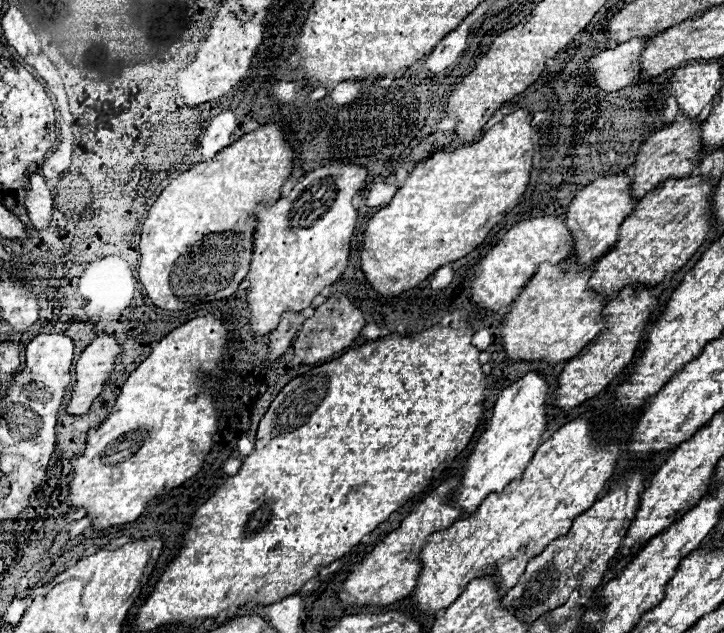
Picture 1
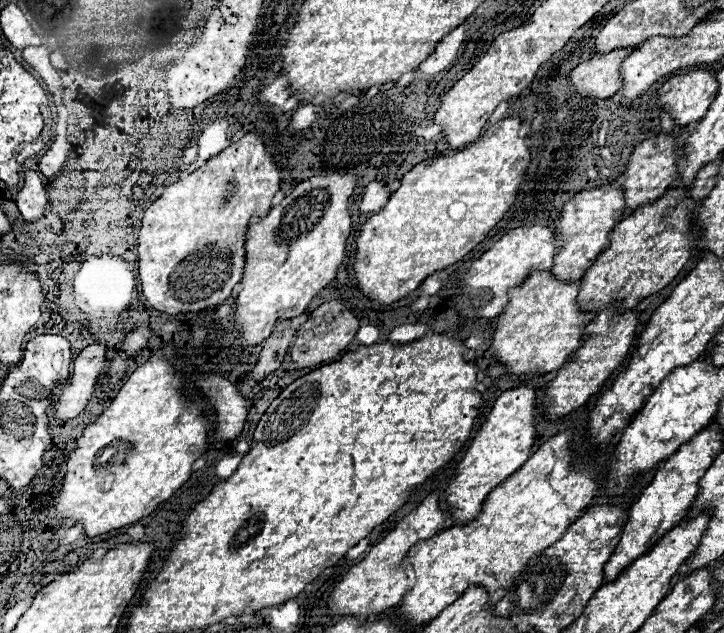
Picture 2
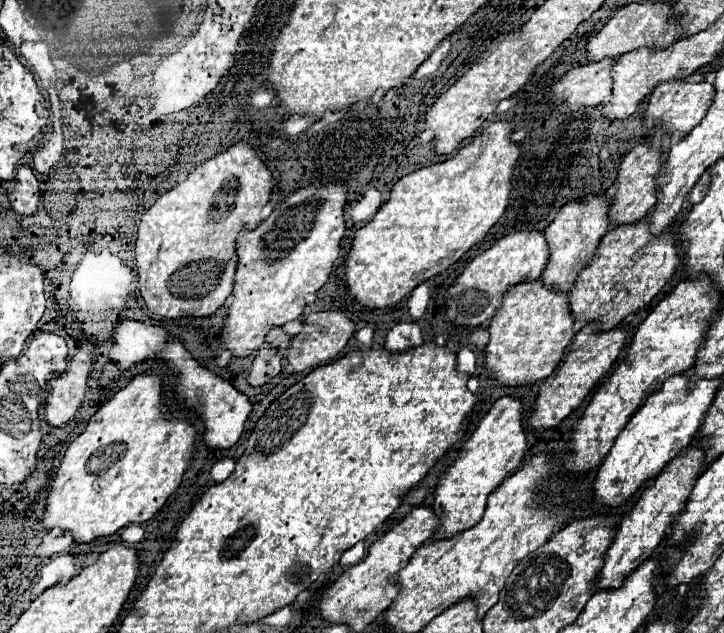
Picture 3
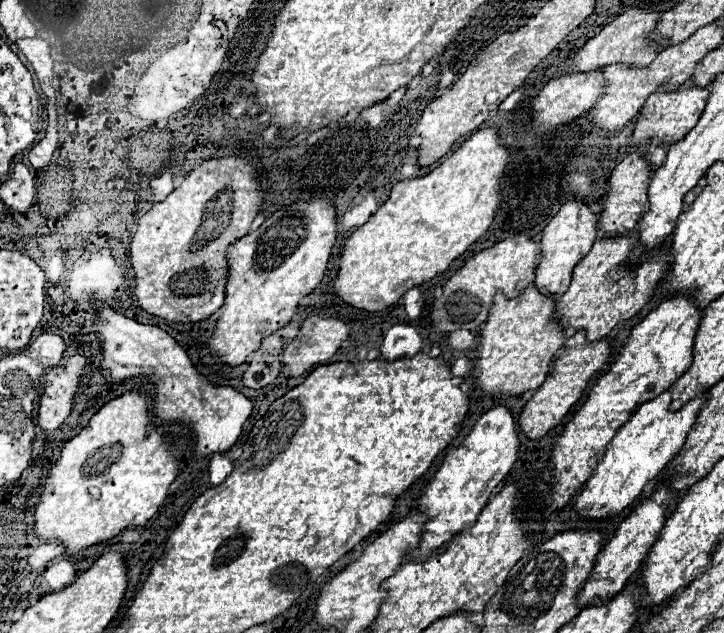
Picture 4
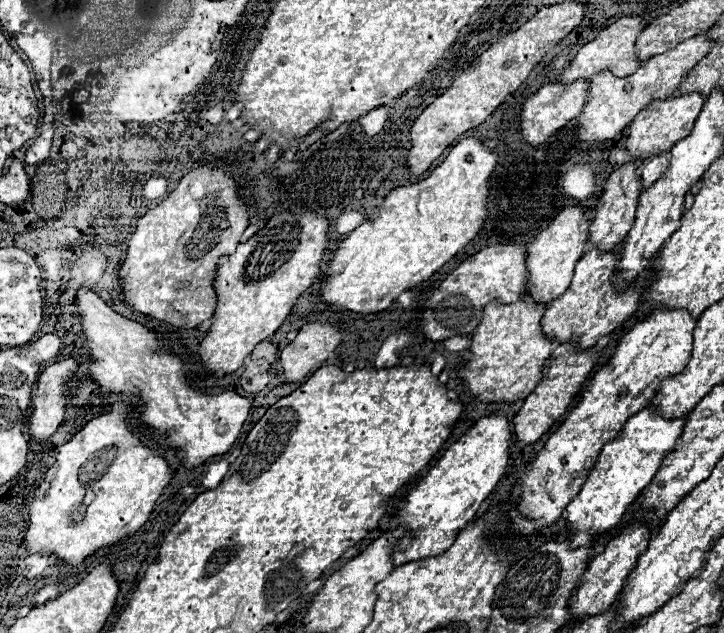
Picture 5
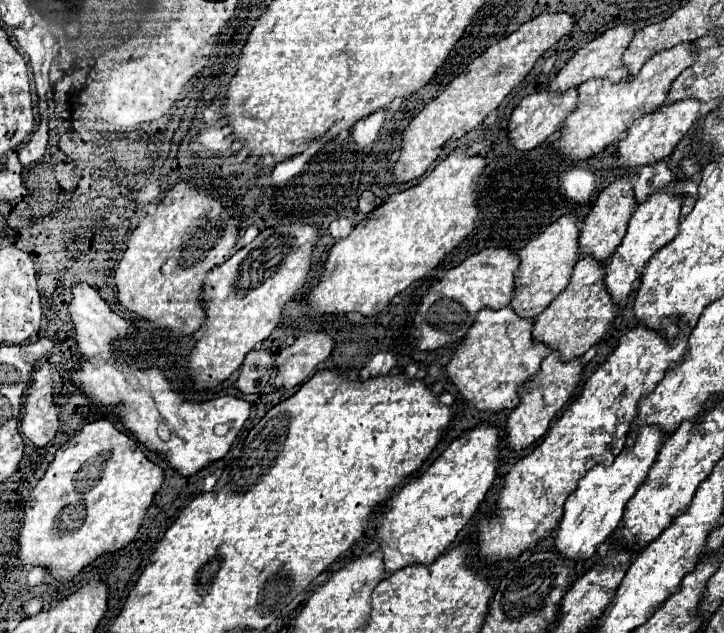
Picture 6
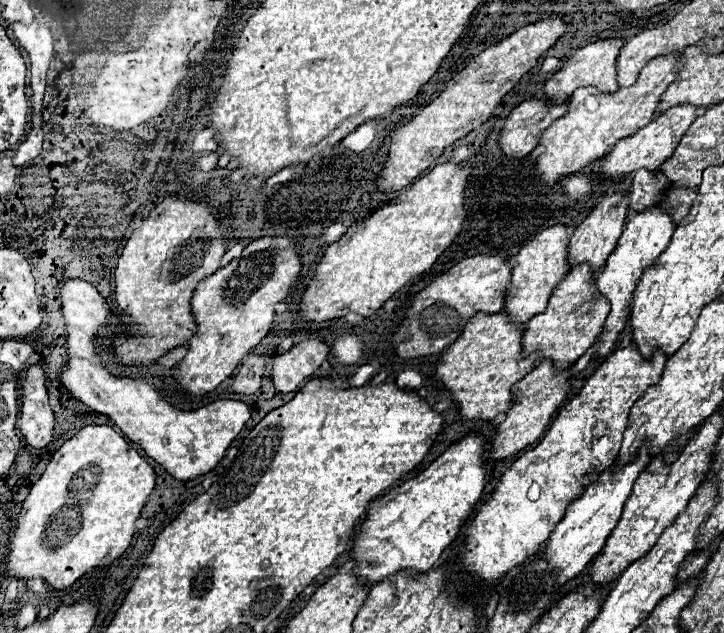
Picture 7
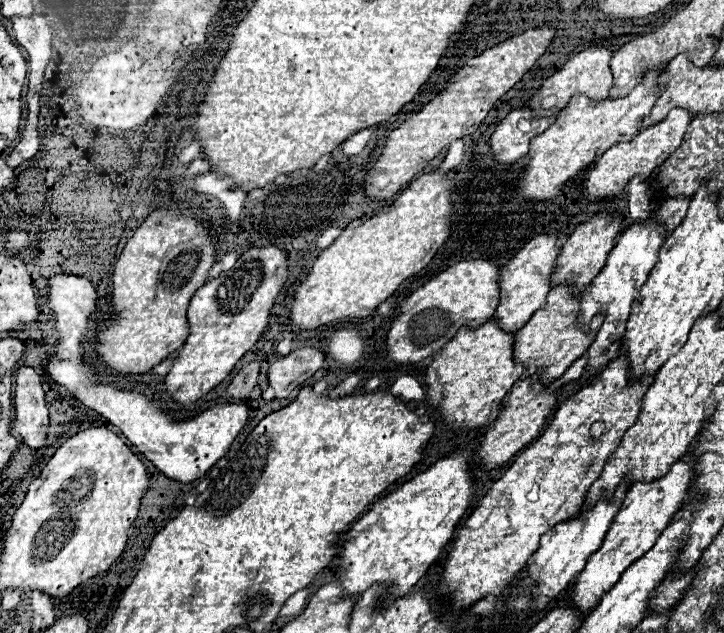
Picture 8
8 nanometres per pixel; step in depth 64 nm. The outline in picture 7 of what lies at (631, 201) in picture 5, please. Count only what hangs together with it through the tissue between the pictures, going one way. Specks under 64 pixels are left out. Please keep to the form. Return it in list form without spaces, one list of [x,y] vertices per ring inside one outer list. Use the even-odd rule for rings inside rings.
[[[622,192],[606,194],[602,198],[602,202],[590,212],[590,216],[582,220],[582,224],[576,228],[574,236],[568,242],[568,266],[570,266],[570,270],[580,266],[580,264],[588,264],[590,270],[596,272],[604,266],[606,258],[612,254],[612,248],[616,246],[620,232],[624,230],[628,206],[630,206],[628,194],[622,194]]]

